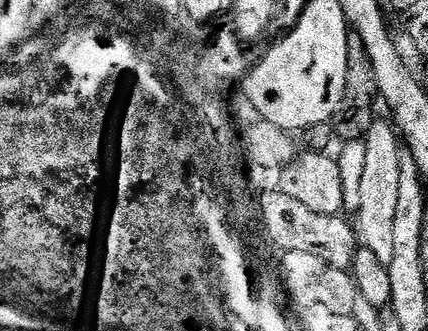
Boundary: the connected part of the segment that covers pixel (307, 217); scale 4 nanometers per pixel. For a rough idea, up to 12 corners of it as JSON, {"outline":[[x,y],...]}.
{"outline":[[280,191],[259,217],[281,251],[352,270],[359,242],[344,216],[319,215]]}

